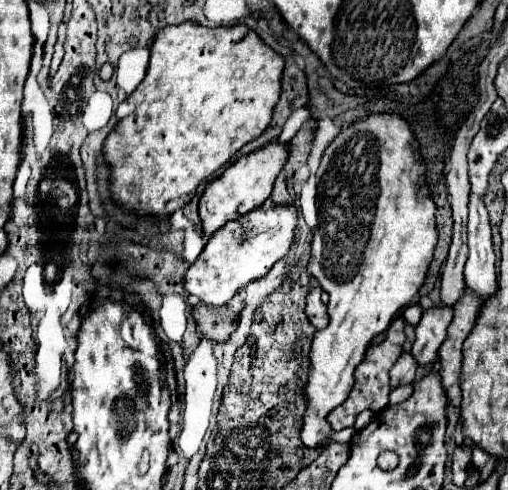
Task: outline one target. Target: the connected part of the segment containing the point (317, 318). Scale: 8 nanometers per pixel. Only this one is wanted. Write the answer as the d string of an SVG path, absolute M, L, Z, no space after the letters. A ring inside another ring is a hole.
M313 287L313 289L309 291L305 315L307 315L307 319L311 321L311 325L313 325L315 329L327 327L327 321L329 321L329 317L327 317L327 307L325 307L325 303L321 301L321 289L319 289L319 287Z

